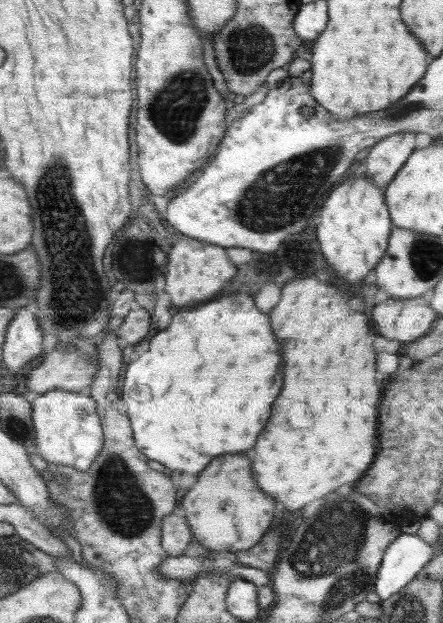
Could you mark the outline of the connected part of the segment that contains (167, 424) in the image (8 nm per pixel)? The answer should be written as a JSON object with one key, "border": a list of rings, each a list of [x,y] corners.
{"border":[[[235,293],[235,295],[223,296],[217,300],[209,300],[179,311],[167,329],[155,334],[150,339],[147,349],[144,352],[137,353],[128,365],[125,377],[123,377],[123,391],[121,391],[120,398],[123,399],[123,403],[127,406],[126,412],[131,421],[135,445],[137,445],[138,451],[147,458],[165,465],[166,470],[177,471],[177,473],[181,474],[187,473],[187,475],[198,475],[215,457],[220,457],[225,453],[233,456],[239,453],[247,453],[249,449],[253,449],[255,443],[257,443],[259,433],[265,429],[267,419],[271,415],[273,401],[277,399],[277,395],[281,391],[281,377],[279,377],[281,375],[279,373],[281,357],[277,353],[275,337],[273,337],[273,333],[269,329],[268,315],[263,316],[263,313],[257,313],[253,303],[255,301],[251,295],[247,295],[247,293],[237,295]]]}

